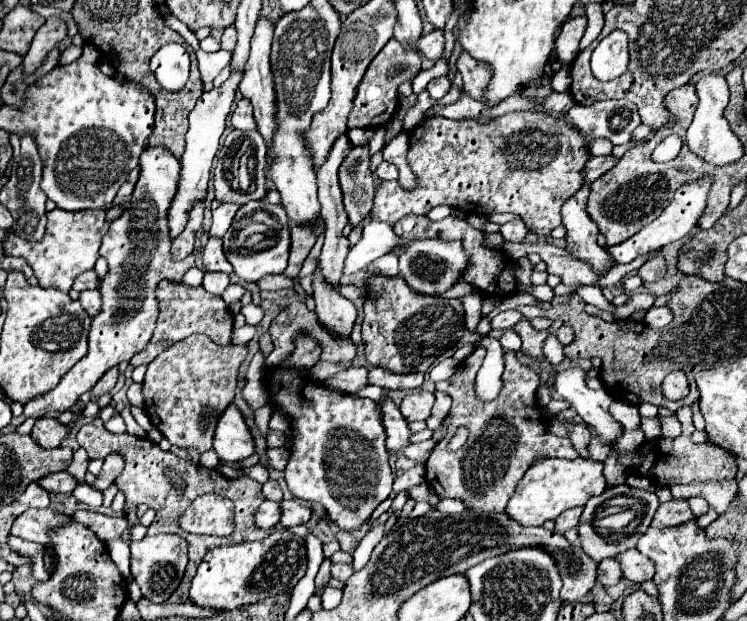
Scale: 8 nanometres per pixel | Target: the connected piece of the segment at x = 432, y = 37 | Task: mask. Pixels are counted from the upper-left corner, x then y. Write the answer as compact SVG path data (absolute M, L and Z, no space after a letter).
M435 29L427 35L421 35L421 39L417 39L417 43L413 43L413 49L423 53L427 59L441 59L441 53L443 53L443 43L445 43L445 37L443 37L443 31Z

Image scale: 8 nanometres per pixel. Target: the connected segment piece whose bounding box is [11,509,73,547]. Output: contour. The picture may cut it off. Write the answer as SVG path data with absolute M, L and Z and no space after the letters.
M31 509L15 519L11 535L39 543L41 547L49 547L49 527L57 527L57 523L69 523L69 519L73 517L55 513L53 509Z

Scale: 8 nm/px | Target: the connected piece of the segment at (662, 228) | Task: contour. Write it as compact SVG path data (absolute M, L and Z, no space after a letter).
M705 177L705 179L699 179L691 185L683 185L673 201L669 203L669 207L653 221L649 223L647 227L643 227L639 233L635 233L631 239L627 239L625 243L619 243L619 245L613 245L613 247L605 247L611 257L615 259L615 263L631 263L633 259L649 253L649 251L655 251L655 249L661 249L665 247L667 243L673 243L685 235L691 233L691 229L697 225L697 219L703 215L705 211L705 205L707 205L707 193L709 193L709 187L711 187L711 179Z

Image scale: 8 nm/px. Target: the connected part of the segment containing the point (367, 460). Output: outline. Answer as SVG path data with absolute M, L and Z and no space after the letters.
M287 361L269 371L271 381L267 385L275 407L289 417L295 431L285 481L295 497L321 503L333 525L355 531L389 497L393 485L381 413L371 399L357 399L303 379L293 369L285 369Z

